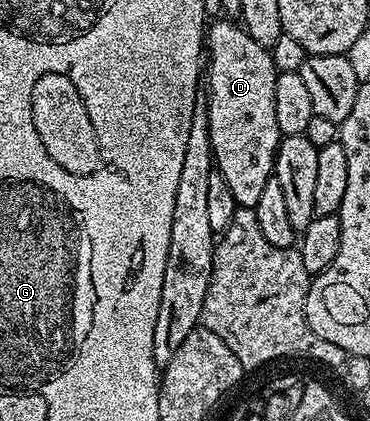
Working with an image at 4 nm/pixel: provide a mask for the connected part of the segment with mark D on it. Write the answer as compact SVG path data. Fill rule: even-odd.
M233 20L221 21L225 22L217 22L214 26L212 23L207 30L207 120L213 164L216 173L223 176L229 194L237 201L238 207L256 208L267 180L274 177L277 146L283 137L275 121L275 80L279 71L273 62L272 53L266 47L255 44L244 26Z

